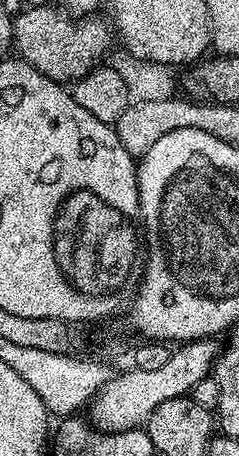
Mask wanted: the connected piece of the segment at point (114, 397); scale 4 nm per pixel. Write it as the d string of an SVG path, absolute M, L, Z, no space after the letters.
M211 337L193 339L176 346L171 359L157 369L128 369L124 375L111 377L89 403L91 426L98 431L134 431L146 424L157 405L173 401L173 397L190 396L197 381L212 374L221 350L220 344L215 343L218 342Z

